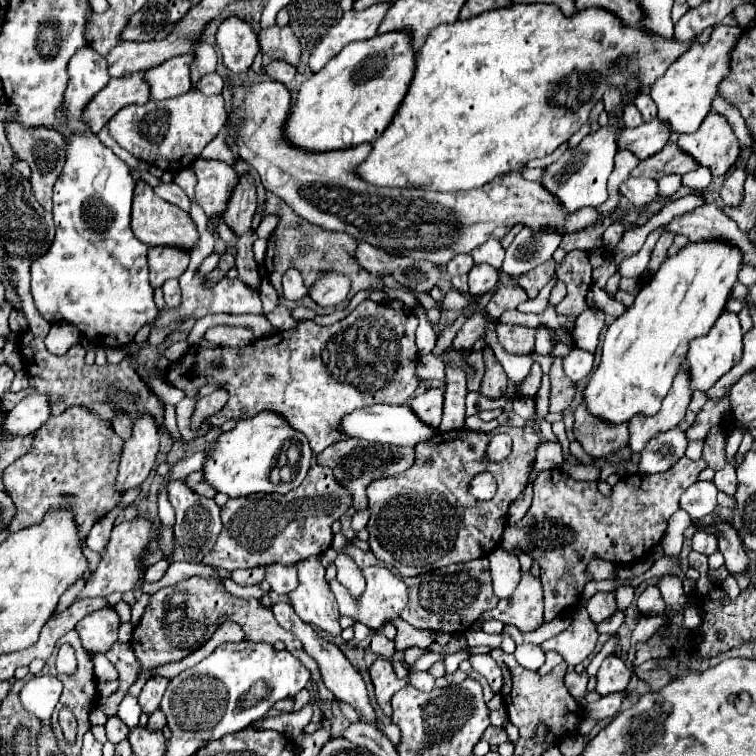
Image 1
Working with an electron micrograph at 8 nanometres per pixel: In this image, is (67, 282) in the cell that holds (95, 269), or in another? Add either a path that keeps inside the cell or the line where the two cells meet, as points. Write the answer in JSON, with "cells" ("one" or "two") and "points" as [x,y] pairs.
{"cells":"one","points":[[81,277]]}

